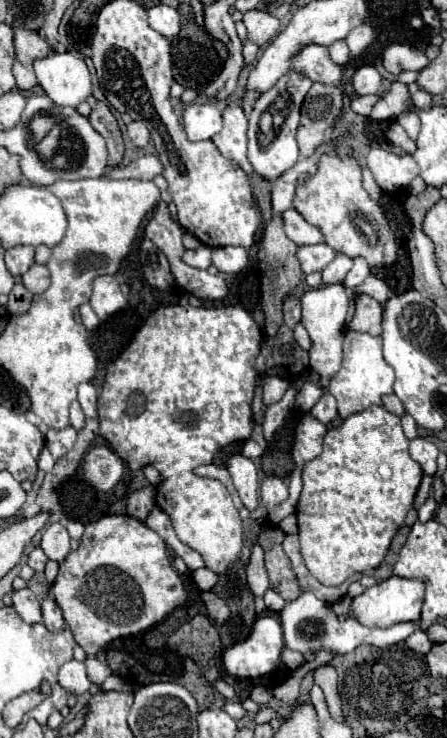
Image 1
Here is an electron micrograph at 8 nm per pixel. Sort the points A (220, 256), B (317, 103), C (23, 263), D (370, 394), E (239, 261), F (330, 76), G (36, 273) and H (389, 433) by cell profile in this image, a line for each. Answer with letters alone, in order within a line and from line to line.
A E
B
C
D
F
G
H

